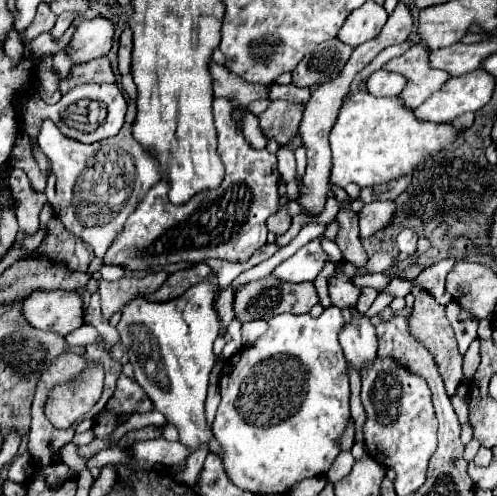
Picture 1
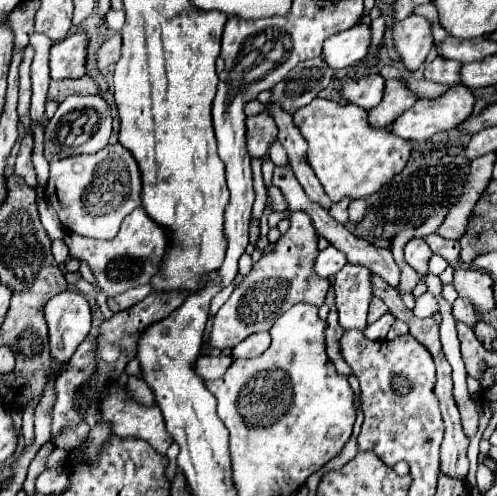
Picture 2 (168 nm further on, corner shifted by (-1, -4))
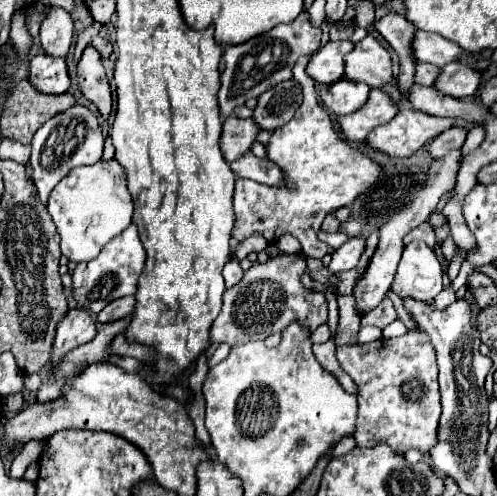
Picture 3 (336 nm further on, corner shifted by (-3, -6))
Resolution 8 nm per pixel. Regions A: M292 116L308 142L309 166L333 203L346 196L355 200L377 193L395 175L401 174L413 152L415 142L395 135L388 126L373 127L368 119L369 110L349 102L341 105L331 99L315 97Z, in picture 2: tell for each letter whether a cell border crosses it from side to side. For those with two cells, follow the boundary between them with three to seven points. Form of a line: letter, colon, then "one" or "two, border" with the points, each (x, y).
A: one

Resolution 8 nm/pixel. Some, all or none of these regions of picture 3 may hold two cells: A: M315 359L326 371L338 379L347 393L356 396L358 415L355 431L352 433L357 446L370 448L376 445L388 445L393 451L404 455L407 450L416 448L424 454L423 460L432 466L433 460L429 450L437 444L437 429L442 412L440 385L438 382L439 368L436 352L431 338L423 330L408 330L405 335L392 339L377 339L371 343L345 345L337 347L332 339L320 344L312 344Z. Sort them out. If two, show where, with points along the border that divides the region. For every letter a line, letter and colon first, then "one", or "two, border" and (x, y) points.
A: two, border (336, 346), (335, 358), (342, 370), (354, 382), (356, 395)

